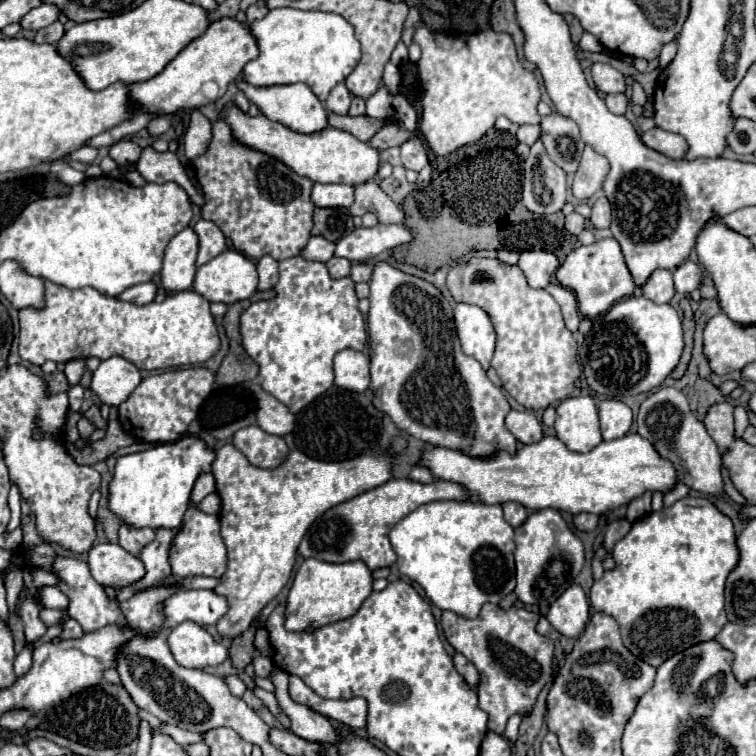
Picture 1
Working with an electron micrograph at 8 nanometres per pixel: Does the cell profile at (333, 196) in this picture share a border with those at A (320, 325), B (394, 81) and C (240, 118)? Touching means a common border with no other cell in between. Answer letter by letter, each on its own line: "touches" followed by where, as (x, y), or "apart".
A: apart
B: apart
C: touches (334, 182)

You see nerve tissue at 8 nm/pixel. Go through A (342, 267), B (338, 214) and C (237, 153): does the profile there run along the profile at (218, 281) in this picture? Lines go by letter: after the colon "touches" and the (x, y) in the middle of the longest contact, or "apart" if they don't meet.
A: apart
B: apart
C: touches (243, 253)

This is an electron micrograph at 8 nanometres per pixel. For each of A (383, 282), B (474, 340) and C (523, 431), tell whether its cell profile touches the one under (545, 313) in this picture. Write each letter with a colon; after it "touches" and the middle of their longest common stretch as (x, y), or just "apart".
A: touches (505, 392)
B: touches (491, 323)
C: touches (528, 410)

